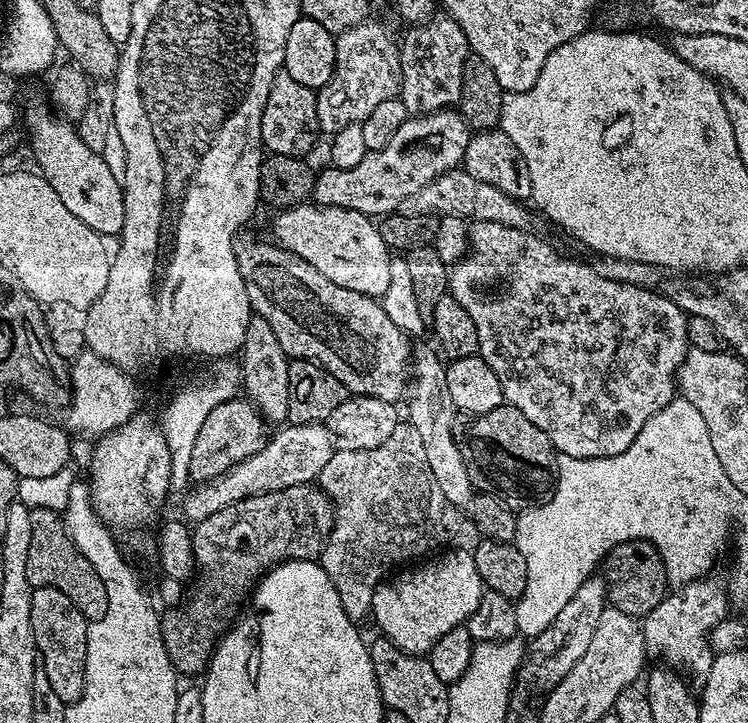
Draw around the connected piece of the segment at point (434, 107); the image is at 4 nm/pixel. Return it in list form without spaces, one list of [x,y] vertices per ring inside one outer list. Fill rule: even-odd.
[[[433,14],[427,20],[411,25],[399,41],[400,94],[398,99],[413,116],[440,112],[443,108],[459,105],[462,94],[462,74],[470,55],[462,26],[447,14]]]

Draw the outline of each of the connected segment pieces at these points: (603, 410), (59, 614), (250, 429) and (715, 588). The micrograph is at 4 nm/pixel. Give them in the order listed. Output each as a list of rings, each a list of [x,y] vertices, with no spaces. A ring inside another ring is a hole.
[[[475,221],[468,230],[468,254],[464,259],[459,260],[451,269],[448,278],[448,290],[452,297],[458,302],[462,302],[466,314],[470,314],[470,318],[474,318],[474,326],[478,326],[478,342],[480,343],[479,355],[490,366],[490,370],[494,370],[498,374],[498,382],[502,382],[502,394],[505,401],[512,404],[518,410],[522,410],[522,414],[526,414],[526,418],[530,418],[530,422],[534,422],[534,426],[538,426],[538,430],[542,430],[542,434],[546,434],[546,438],[550,438],[553,448],[556,449],[560,456],[569,456],[570,458],[582,458],[583,460],[593,460],[594,458],[602,458],[603,456],[613,456],[614,454],[622,454],[622,450],[626,450],[630,446],[630,442],[634,442],[634,438],[638,438],[638,430],[642,430],[642,426],[646,426],[646,422],[654,414],[658,414],[658,410],[662,410],[677,395],[678,385],[676,383],[676,372],[682,366],[682,362],[686,358],[688,349],[688,316],[679,308],[672,300],[671,295],[664,294],[659,296],[658,293],[652,292],[651,287],[638,288],[633,284],[619,284],[610,278],[606,278],[595,267],[591,268],[588,264],[579,264],[576,260],[567,260],[564,256],[559,256],[546,241],[540,236],[535,236],[535,231],[525,230],[522,228],[511,228],[510,226],[502,226],[502,222],[482,222]]]
[[[52,586],[32,589],[30,598],[30,630],[34,630],[34,642],[39,667],[46,670],[46,678],[54,694],[62,698],[65,706],[82,698],[84,679],[86,678],[86,638],[88,637],[88,619],[62,594]]]
[[[235,398],[222,402],[207,415],[202,430],[195,438],[194,450],[191,451],[189,474],[193,481],[203,482],[212,480],[215,476],[228,468],[234,467],[238,462],[258,454],[266,443],[266,421],[259,410],[247,399]]]
[[[701,578],[669,591],[664,600],[658,602],[658,606],[654,606],[654,610],[650,610],[650,614],[642,620],[647,655],[661,656],[665,665],[683,670],[696,682],[704,681],[710,674],[714,653],[708,643],[708,636],[712,633],[712,628],[730,616],[729,589],[725,581],[723,584],[720,580],[712,579]]]

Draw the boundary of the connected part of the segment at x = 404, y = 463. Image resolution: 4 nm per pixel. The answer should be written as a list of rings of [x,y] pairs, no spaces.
[[[411,422],[397,424],[394,434],[374,450],[341,447],[333,451],[330,462],[322,466],[318,487],[331,498],[336,513],[332,532],[318,563],[326,570],[330,582],[334,582],[334,590],[338,590],[338,598],[342,598],[342,610],[357,622],[371,613],[374,590],[393,569],[421,559],[434,549],[437,551],[451,545],[448,543],[462,530],[463,511],[454,507],[438,490],[422,446],[422,437]]]

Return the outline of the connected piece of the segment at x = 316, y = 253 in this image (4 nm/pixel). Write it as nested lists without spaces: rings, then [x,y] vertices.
[[[312,202],[277,211],[275,216],[271,239],[284,251],[310,262],[310,266],[314,266],[318,274],[330,278],[330,282],[377,298],[384,295],[386,286],[390,286],[390,262],[394,256],[386,242],[382,242],[382,234],[373,217],[338,206],[322,208]]]

